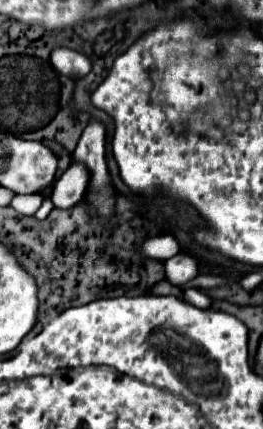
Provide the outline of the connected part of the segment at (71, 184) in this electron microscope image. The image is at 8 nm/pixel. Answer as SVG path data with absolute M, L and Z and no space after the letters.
M71 163L71 167L53 185L53 205L59 209L69 209L77 205L87 191L89 169L83 163Z

